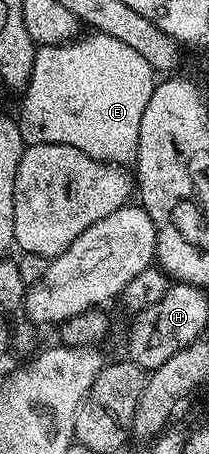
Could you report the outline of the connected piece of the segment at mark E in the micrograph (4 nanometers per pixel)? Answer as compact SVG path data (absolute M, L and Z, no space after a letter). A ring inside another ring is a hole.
M98 33L76 38L62 46L40 46L33 73L22 92L23 108L17 114L24 144L73 145L102 163L134 164L139 148L141 113L149 105L157 82L149 61L129 49L125 41Z

